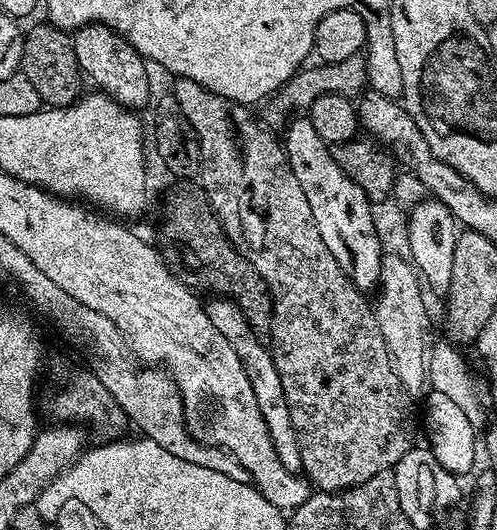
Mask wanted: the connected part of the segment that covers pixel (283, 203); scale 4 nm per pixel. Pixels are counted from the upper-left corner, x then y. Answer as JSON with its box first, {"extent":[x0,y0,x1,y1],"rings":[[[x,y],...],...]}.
{"extent":[173,78,415,496],"rings":[[[175,78],[175,90],[173,97],[183,113],[183,119],[191,125],[192,132],[199,141],[199,172],[197,175],[198,185],[207,199],[207,205],[211,207],[211,212],[219,221],[219,227],[225,232],[225,236],[257,268],[261,280],[265,280],[267,291],[271,294],[271,333],[269,335],[269,349],[273,360],[277,364],[277,376],[281,376],[281,388],[285,388],[285,400],[289,400],[289,416],[293,420],[293,428],[297,432],[297,444],[301,444],[301,464],[302,473],[306,481],[310,483],[316,491],[332,496],[341,490],[352,490],[357,484],[365,484],[369,476],[377,476],[377,472],[393,468],[409,452],[415,438],[415,410],[411,407],[412,395],[408,394],[401,380],[397,380],[397,372],[391,363],[389,352],[385,348],[385,340],[381,336],[381,328],[375,319],[375,312],[372,303],[367,303],[368,295],[359,290],[349,280],[349,276],[333,260],[333,252],[325,248],[325,240],[321,240],[321,232],[317,232],[317,220],[313,220],[313,212],[309,208],[309,200],[305,200],[305,192],[301,188],[301,183],[297,176],[293,176],[293,168],[289,164],[287,154],[283,151],[280,139],[274,138],[267,130],[262,130],[257,123],[251,119],[251,114],[246,105],[232,104],[227,99],[209,92],[201,84],[197,84],[188,78]]]}

